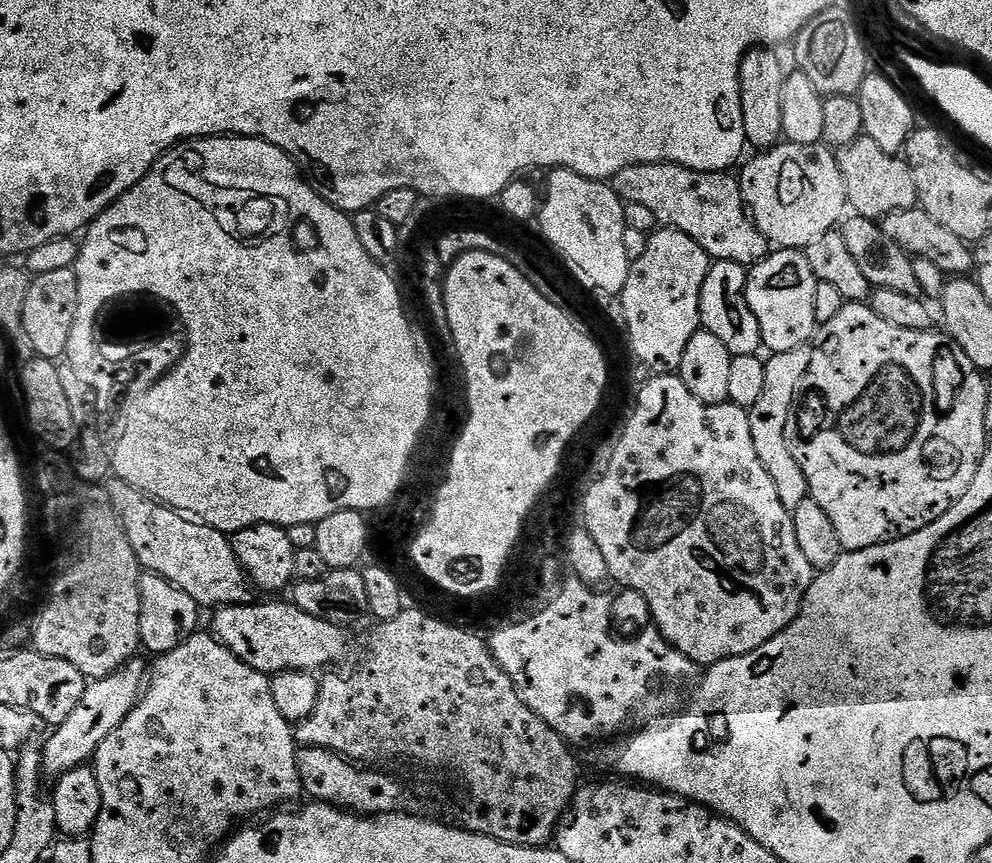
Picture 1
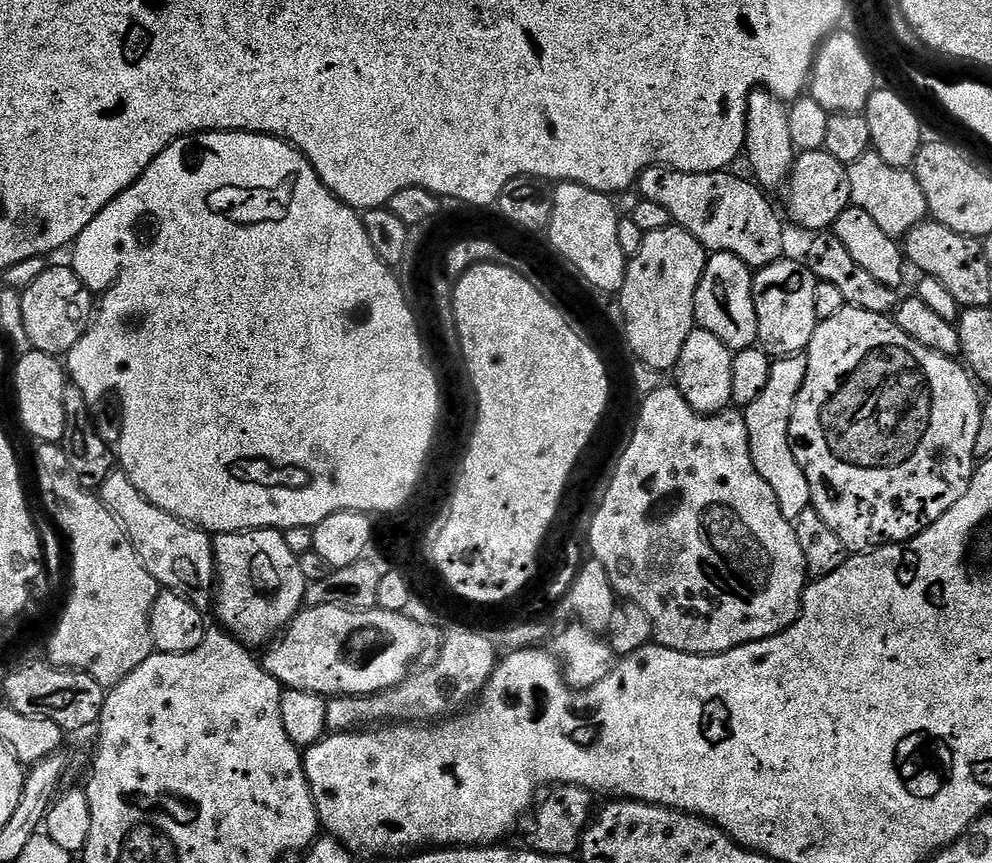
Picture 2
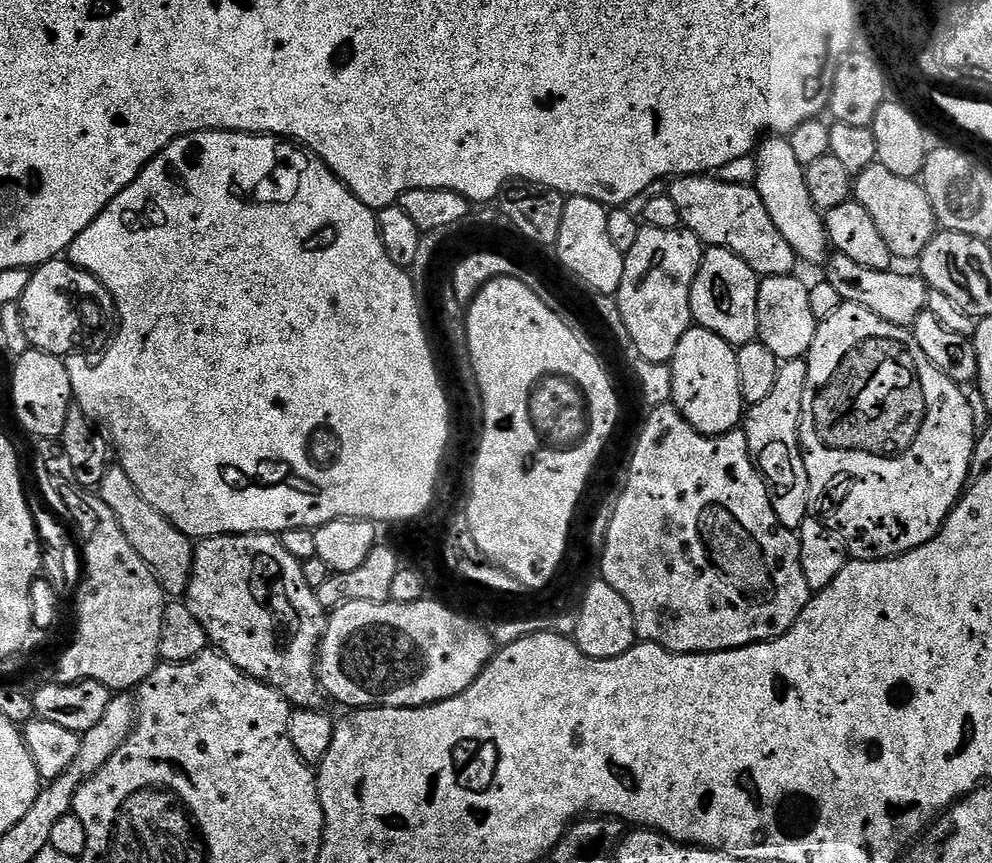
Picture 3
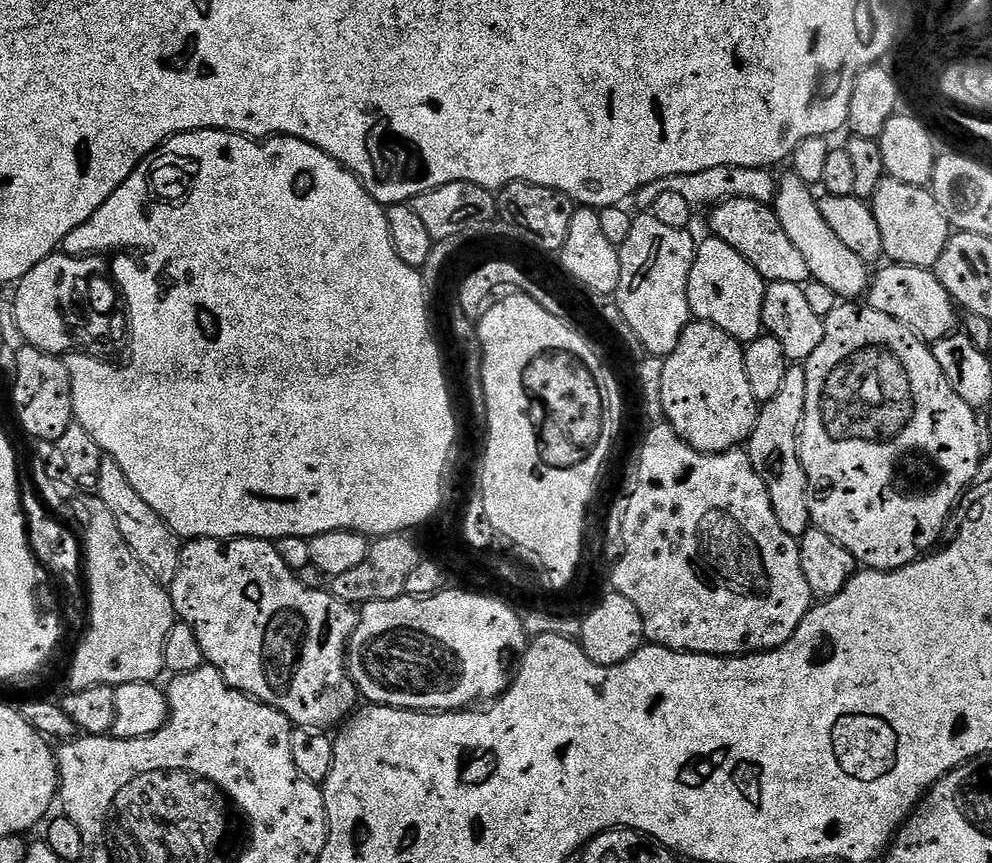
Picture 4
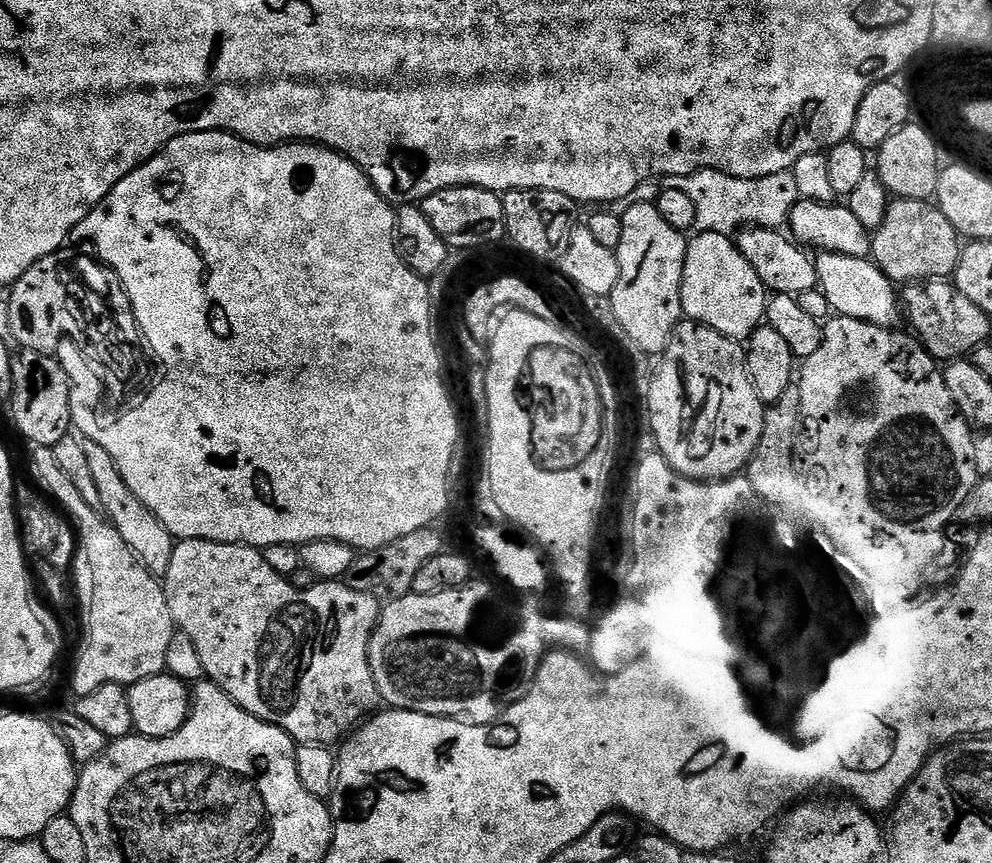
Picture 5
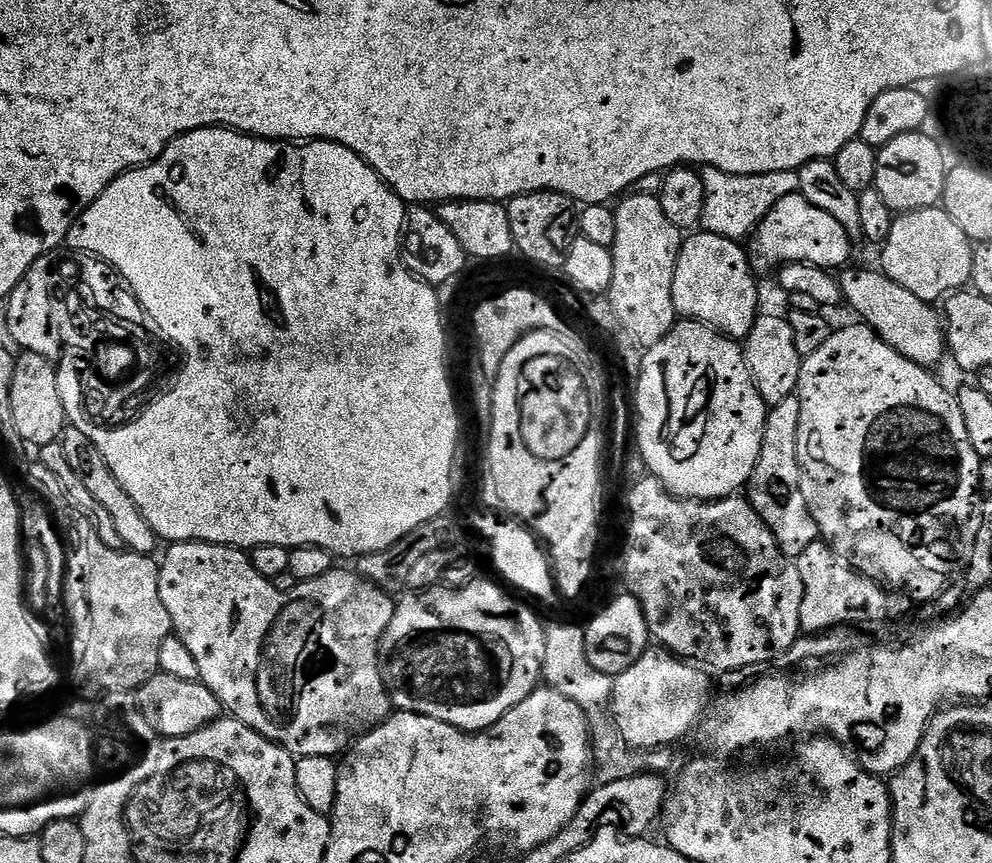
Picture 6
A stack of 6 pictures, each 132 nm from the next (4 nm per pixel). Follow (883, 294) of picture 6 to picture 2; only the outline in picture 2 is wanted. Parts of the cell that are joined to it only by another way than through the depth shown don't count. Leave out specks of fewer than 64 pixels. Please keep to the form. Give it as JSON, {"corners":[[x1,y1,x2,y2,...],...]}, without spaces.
{"corners":[[764,88,753,90,748,99,744,152,750,158,755,183,764,190,783,189,792,175,792,165,796,163,798,153,790,138,788,109,789,105,785,101,779,100,775,94]]}

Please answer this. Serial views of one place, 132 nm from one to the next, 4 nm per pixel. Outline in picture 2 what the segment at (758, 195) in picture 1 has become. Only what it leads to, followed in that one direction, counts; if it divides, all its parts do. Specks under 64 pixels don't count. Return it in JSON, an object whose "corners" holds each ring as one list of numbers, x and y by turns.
{"corners":[[826,151,802,152,792,165,792,175,786,185,788,192,787,219,800,228,809,228,809,233,819,234,835,225,838,214,842,214,852,204,852,191,848,169,838,158]]}

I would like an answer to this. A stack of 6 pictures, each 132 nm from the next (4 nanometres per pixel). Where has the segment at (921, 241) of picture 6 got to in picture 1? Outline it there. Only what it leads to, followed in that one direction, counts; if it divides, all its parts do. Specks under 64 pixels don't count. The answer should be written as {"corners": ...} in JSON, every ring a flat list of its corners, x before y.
{"corners":[[863,135,850,146,839,149,836,152,836,161,842,170,842,178,846,178,848,203,855,215,865,216,867,220,879,222,885,216,889,216,895,212,917,207,916,183,914,182,914,174,910,170,907,160,899,155,891,156,890,154,886,154,886,150,882,150,882,146,878,146,878,142,874,142,870,137]]}

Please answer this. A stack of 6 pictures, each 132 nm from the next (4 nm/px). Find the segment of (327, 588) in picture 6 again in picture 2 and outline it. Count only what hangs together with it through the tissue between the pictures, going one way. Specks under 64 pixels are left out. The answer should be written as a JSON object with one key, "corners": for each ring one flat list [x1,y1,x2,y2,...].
{"corners":[[257,528,251,532,222,532,213,539,212,549,217,568,214,612,220,615,219,623,252,650,256,650,259,644,275,641,305,607,304,595,309,586,302,574,300,557,286,546,283,531]]}

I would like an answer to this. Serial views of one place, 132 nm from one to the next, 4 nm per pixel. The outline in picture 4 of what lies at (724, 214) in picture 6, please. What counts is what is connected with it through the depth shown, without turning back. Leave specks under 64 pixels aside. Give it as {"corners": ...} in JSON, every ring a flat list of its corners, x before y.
{"corners":[[713,166,710,170,702,170,698,174,674,174,670,178,662,178,658,182,650,182,636,191,634,203,640,210,651,209,654,198,661,194,682,194,686,202,690,202,693,210,711,210,717,204,734,198,750,198,750,202,762,202,771,205,776,198,777,177,767,168,743,168,742,166]]}

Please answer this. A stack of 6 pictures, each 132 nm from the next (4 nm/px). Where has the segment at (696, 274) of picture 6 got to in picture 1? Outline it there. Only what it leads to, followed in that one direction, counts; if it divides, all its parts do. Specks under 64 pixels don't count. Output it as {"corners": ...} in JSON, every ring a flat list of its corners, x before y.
{"corners":[[715,261,709,267,700,295,700,322,703,331,714,334,714,338,719,338,733,357,755,356,762,348,758,318,754,318,744,293,748,285,748,274,749,269,738,262]]}

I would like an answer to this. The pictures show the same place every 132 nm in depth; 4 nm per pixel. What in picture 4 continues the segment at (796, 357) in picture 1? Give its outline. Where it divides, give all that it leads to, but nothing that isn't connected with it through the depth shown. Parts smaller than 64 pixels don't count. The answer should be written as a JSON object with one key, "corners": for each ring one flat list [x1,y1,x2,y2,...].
{"corners":[[803,366,789,367,778,394,770,398,757,411,756,425,752,435,746,441,748,457,752,459,754,470,766,482,766,490,770,494,770,502,774,506,774,514,786,534,801,537,812,524,808,509,808,479,800,461,798,437,800,426,804,423,806,410,806,370]]}

